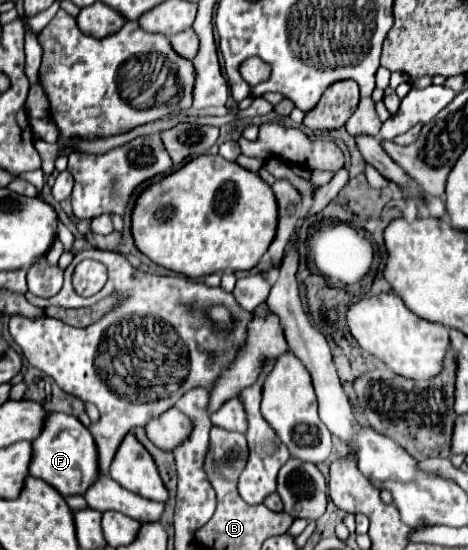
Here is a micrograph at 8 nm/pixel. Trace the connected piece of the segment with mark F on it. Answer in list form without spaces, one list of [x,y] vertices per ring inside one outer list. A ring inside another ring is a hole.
[[[51,412],[45,416],[41,434],[31,442],[33,444],[33,458],[29,464],[29,474],[35,478],[45,480],[61,496],[85,494],[85,490],[97,480],[97,450],[91,438],[91,432],[69,414]]]

